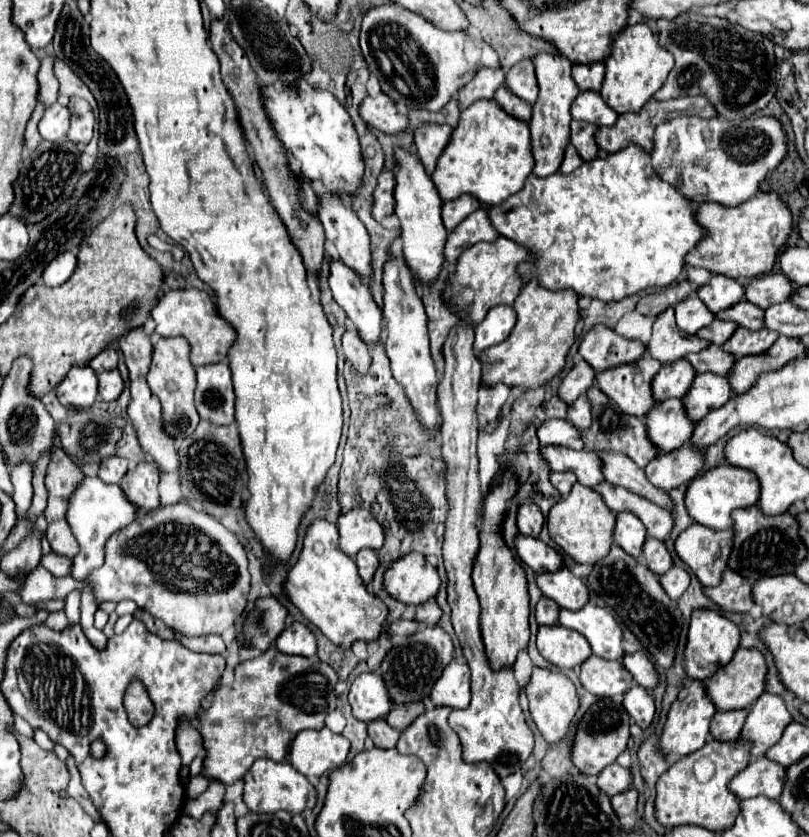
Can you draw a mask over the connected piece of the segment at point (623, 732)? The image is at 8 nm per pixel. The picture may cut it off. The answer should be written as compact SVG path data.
M601 699L585 713L583 721L577 725L577 737L573 747L573 763L581 773L599 775L607 765L627 749L629 741L629 715L625 707L615 699Z

